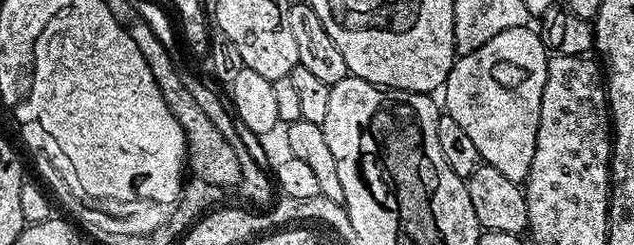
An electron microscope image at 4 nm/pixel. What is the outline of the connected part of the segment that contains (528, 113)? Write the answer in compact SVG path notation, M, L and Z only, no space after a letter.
M524 25L520 28L508 28L508 32L500 32L496 36L492 36L492 40L488 40L488 44L476 48L476 52L461 55L455 61L454 67L450 69L450 74L446 78L444 87L444 95L446 94L445 113L450 114L452 120L456 120L456 124L460 124L460 128L464 128L464 132L468 132L472 144L476 144L476 148L480 152L483 163L492 168L497 168L499 172L504 172L504 176L508 176L508 180L519 184L525 183L528 172L532 168L532 156L536 152L536 132L538 131L538 121L540 120L540 104L542 103L542 93L546 83L546 63L548 61L548 47L543 35L539 31L537 34L536 31L530 29L529 25Z

